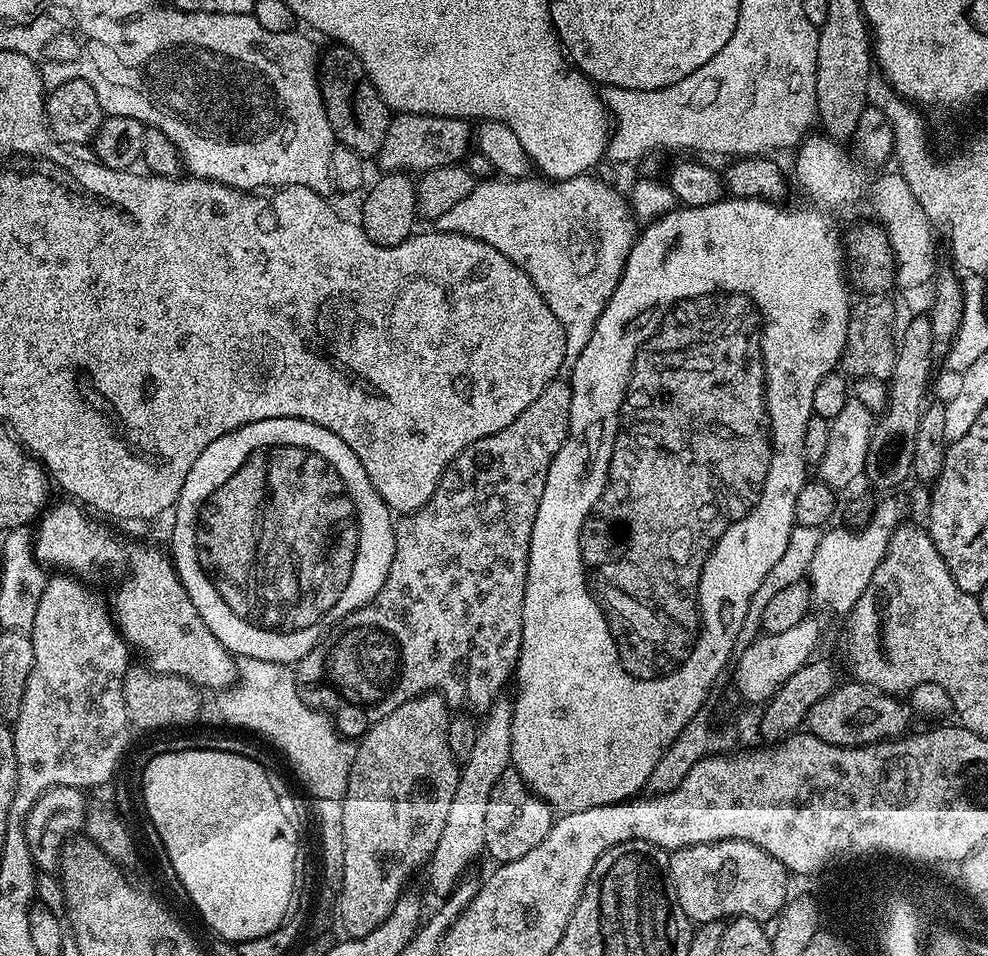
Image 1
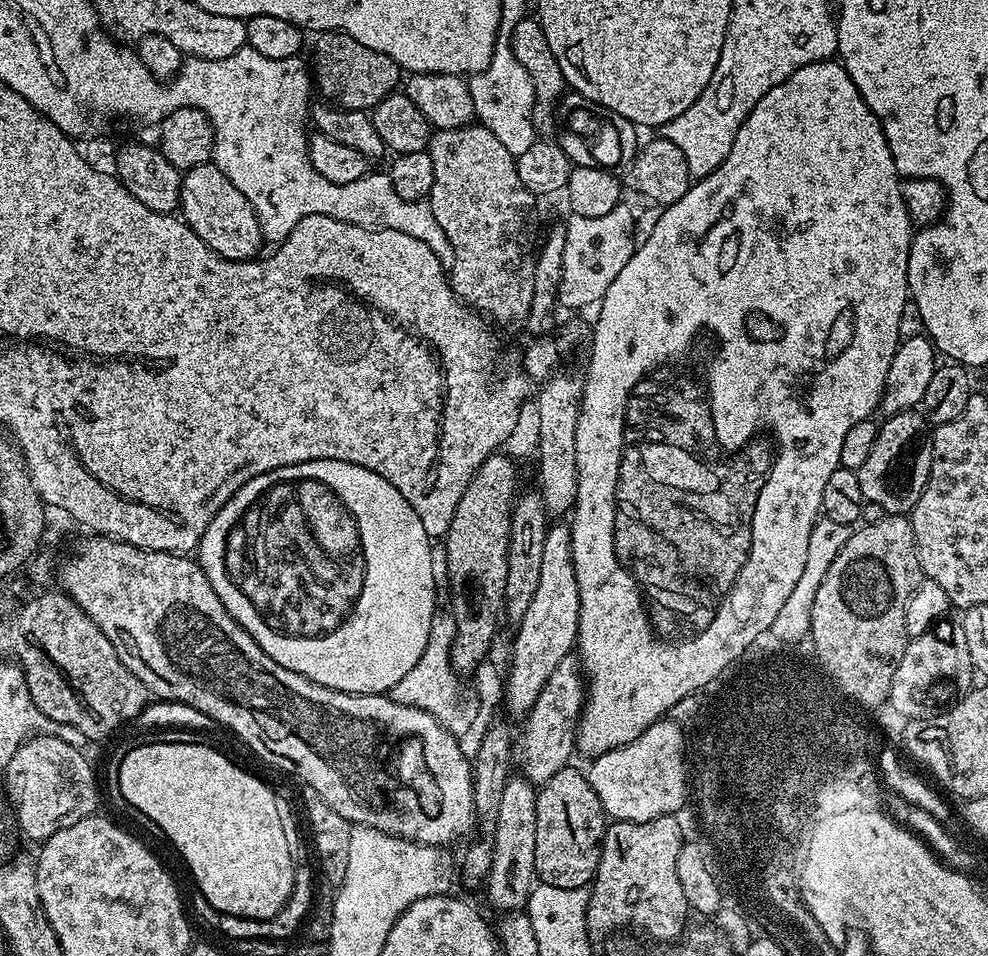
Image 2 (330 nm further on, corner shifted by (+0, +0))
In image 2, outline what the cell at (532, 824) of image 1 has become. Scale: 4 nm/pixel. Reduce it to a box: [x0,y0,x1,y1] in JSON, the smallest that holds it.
[534,766,606,888]

